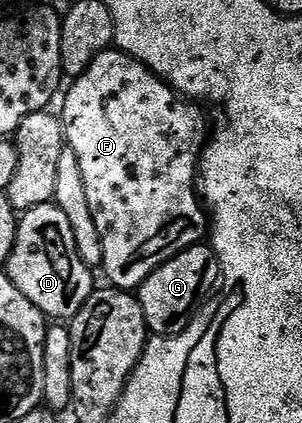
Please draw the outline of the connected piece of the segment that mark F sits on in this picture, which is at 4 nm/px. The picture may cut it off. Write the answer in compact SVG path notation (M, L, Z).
M108 50L93 58L89 70L74 77L70 84L67 97L66 92L62 97L63 134L66 147L81 162L85 198L89 198L97 234L101 234L102 271L107 272L114 287L137 290L157 266L169 262L181 250L189 250L189 246L200 243L208 235L209 216L197 191L201 155L199 123L203 120L200 105L188 102L141 62L118 50Z

